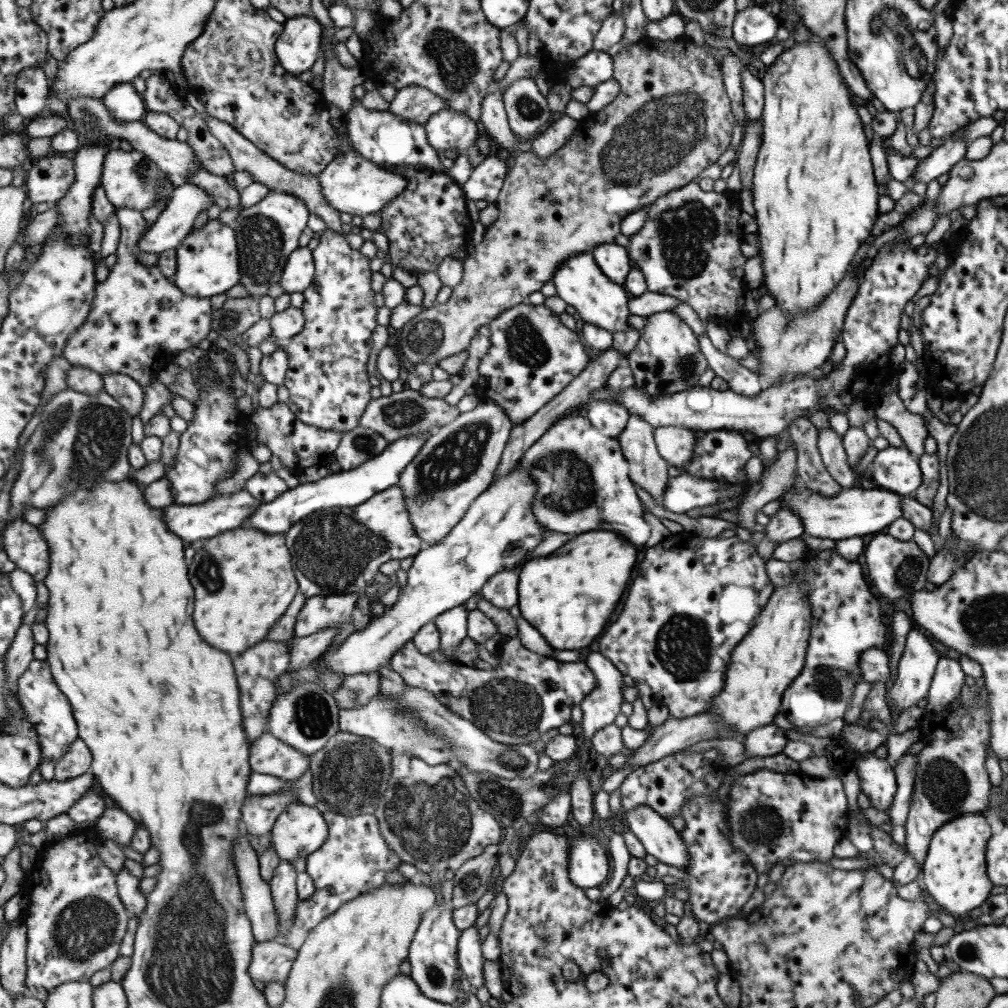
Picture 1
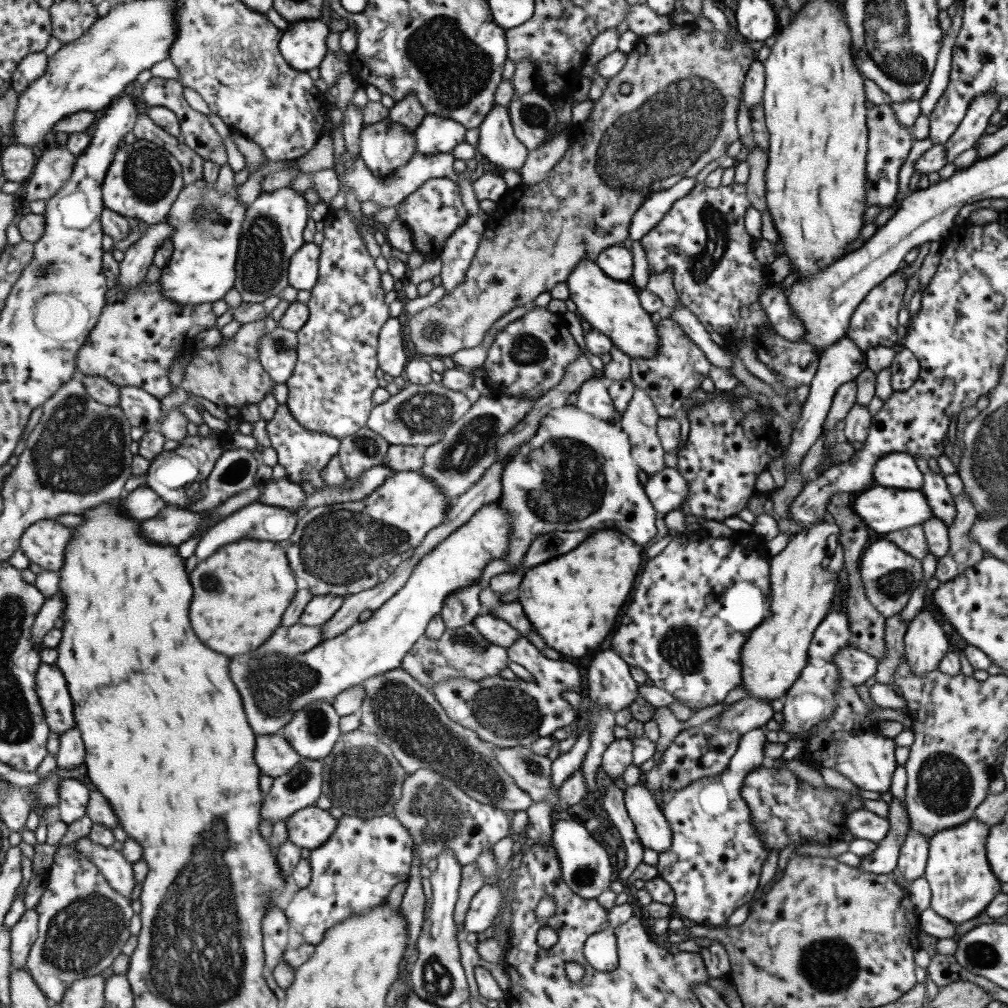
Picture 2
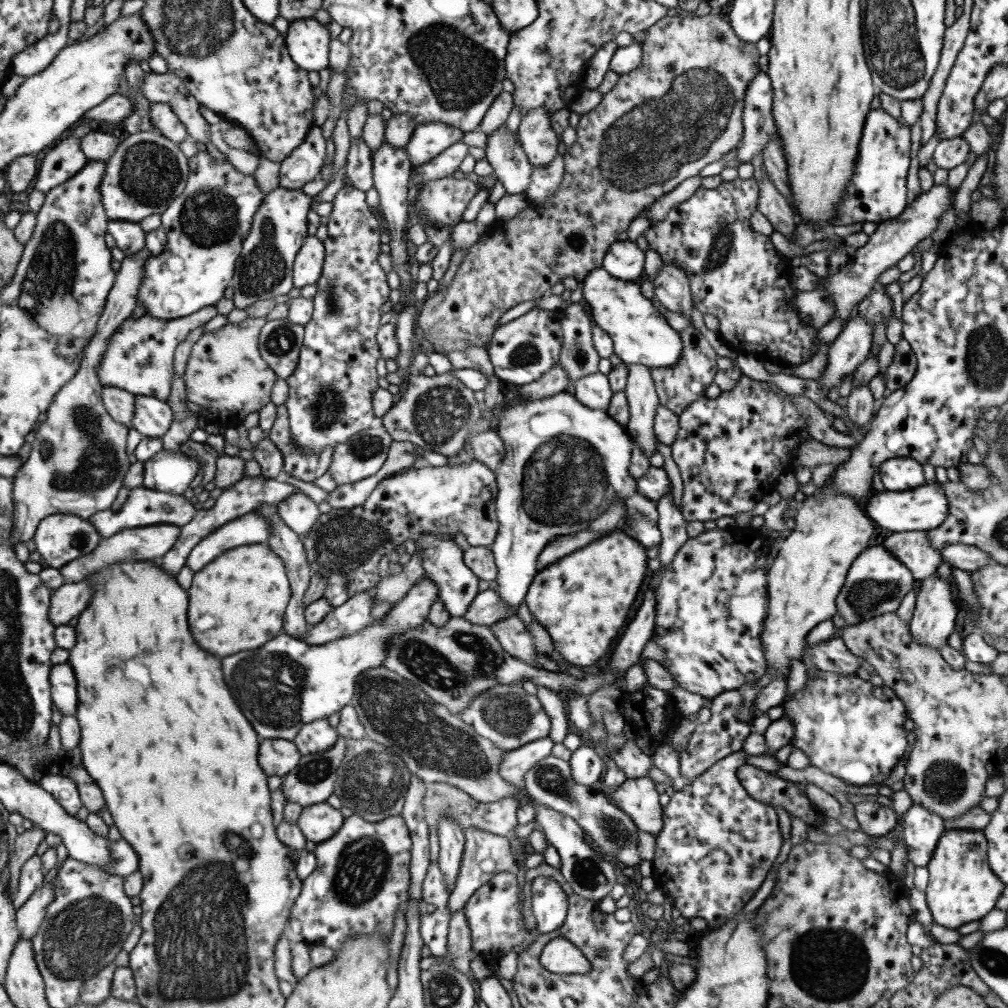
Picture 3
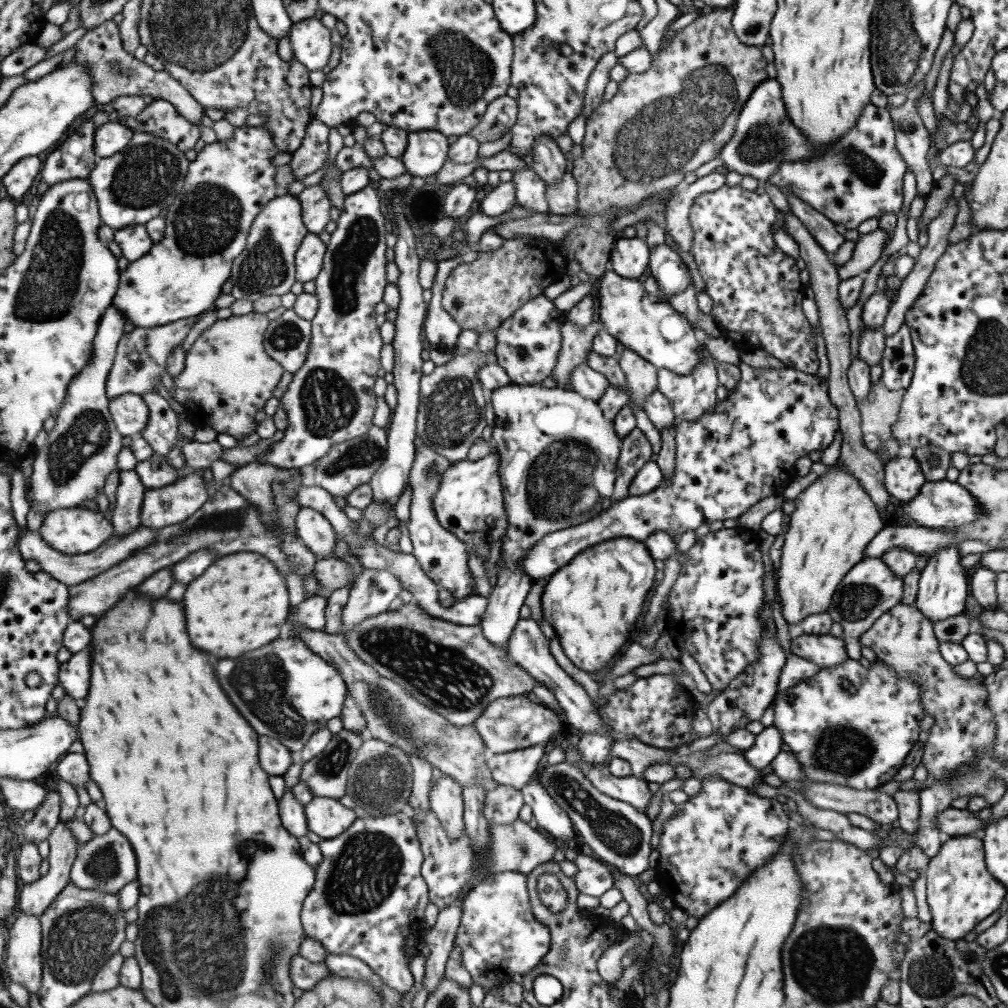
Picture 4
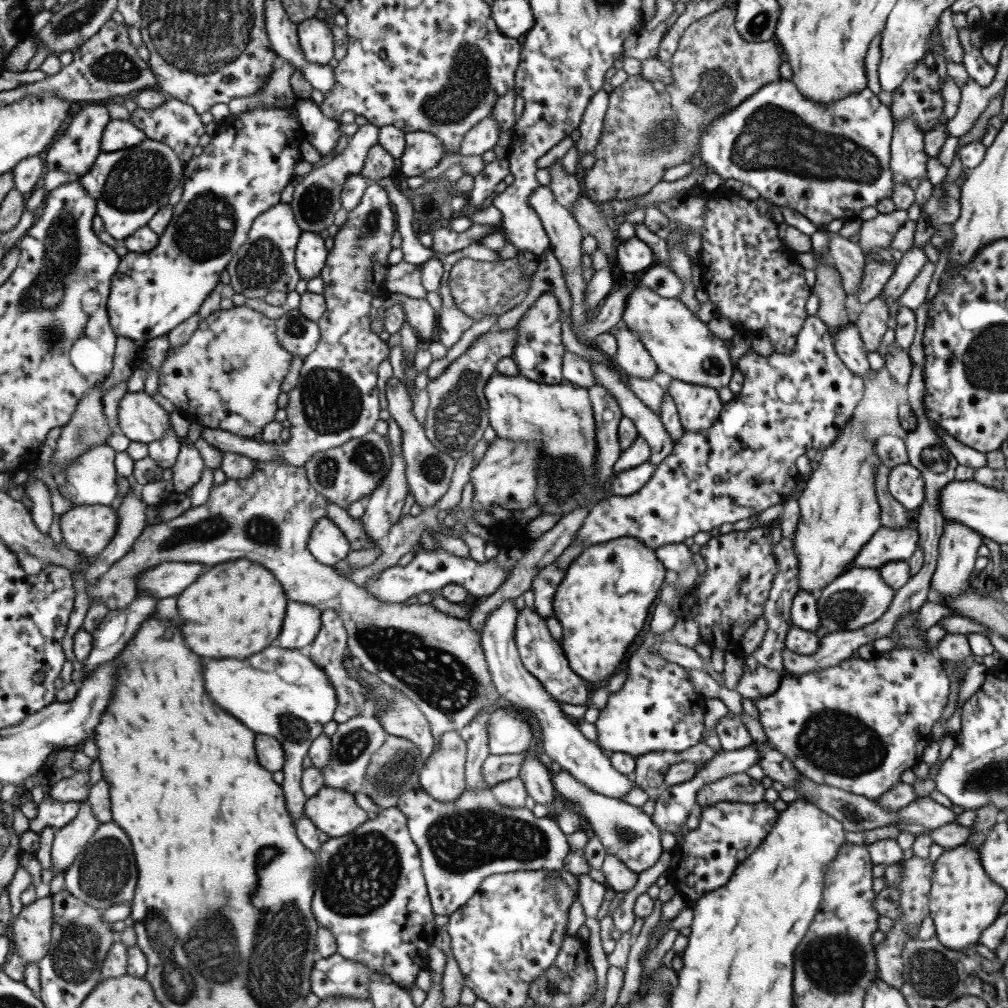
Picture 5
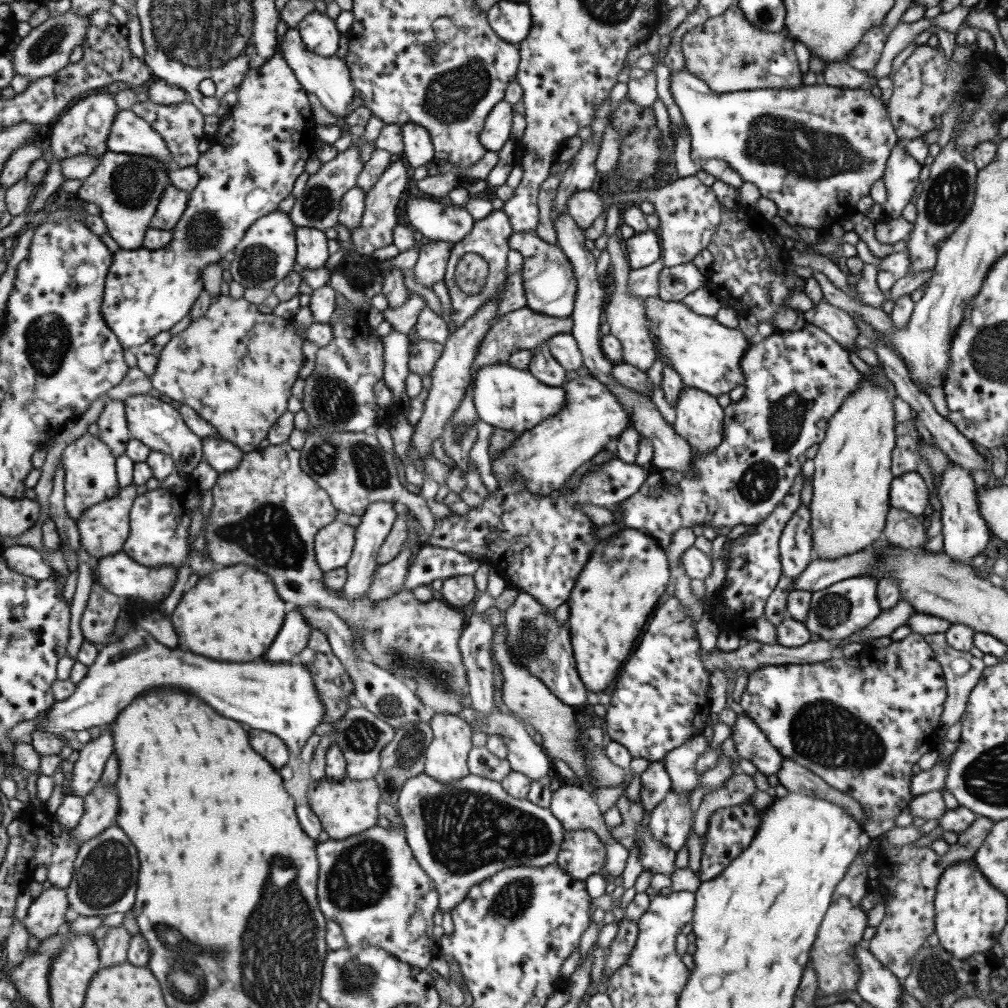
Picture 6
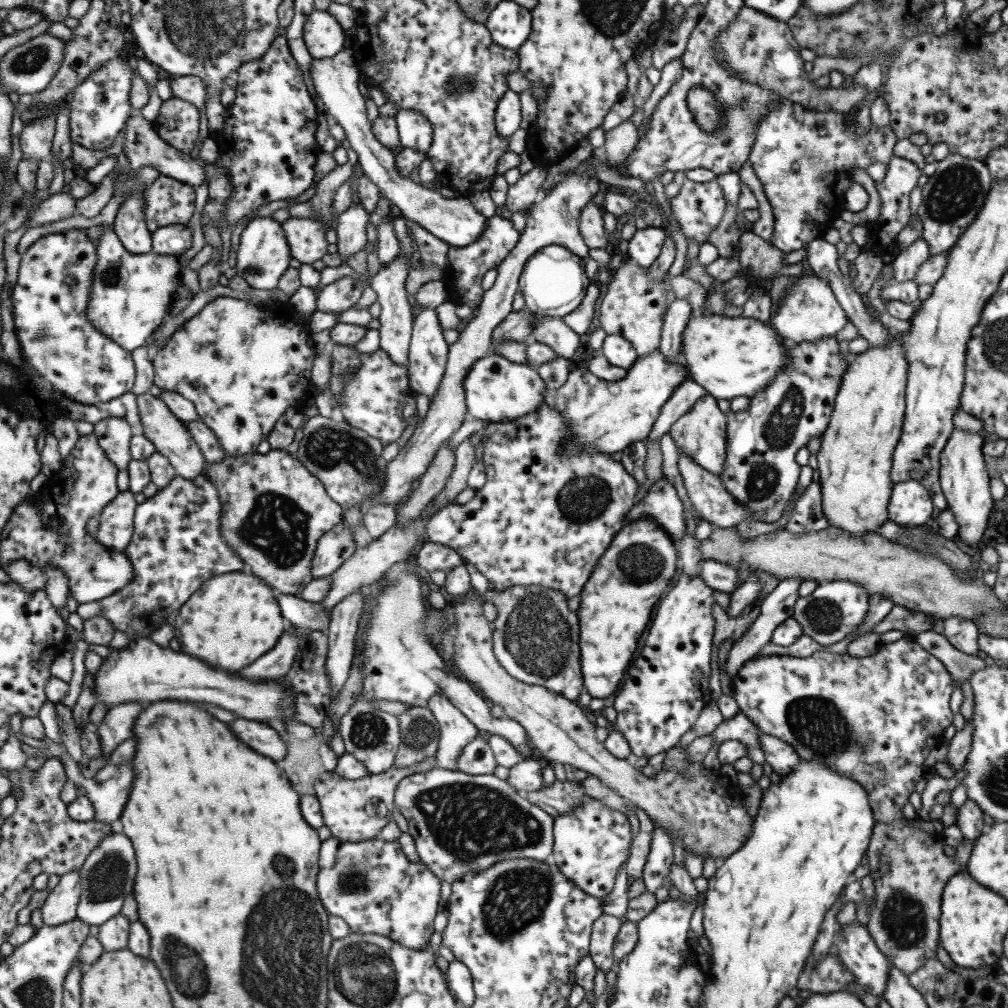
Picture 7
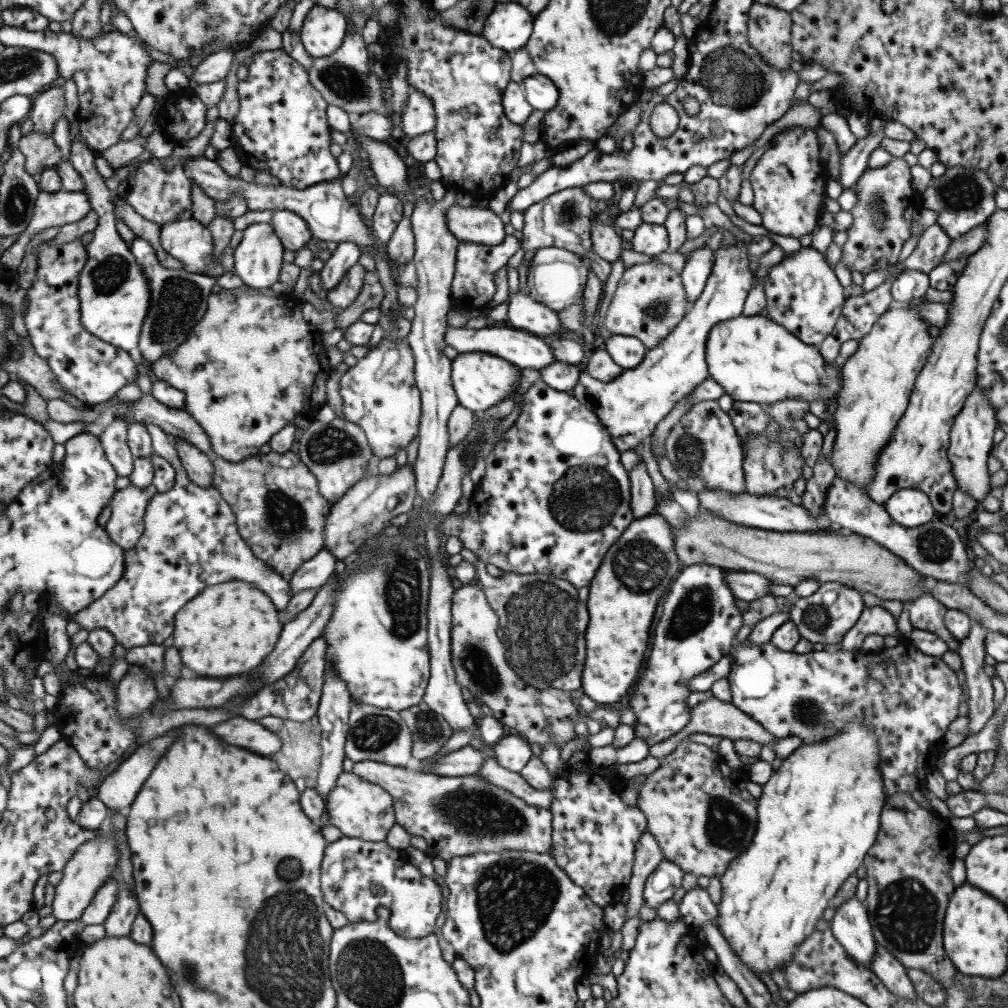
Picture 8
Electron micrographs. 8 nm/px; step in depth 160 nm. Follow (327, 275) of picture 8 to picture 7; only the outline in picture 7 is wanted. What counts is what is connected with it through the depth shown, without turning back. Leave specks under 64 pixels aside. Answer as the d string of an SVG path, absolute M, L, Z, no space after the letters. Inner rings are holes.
M361 202L352 204L340 213L336 230L337 253L343 264L346 264L353 254L357 254L367 246L367 224L369 224L370 215Z

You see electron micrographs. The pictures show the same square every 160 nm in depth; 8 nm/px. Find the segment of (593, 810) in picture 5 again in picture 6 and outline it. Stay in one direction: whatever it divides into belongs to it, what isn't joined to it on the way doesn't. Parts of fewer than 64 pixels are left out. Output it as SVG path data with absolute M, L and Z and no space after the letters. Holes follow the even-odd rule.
M641 824L636 826L634 846L638 848L638 861L643 870L650 870L652 873L660 872L670 877L676 869L673 865L676 851L659 842L651 834L649 827Z

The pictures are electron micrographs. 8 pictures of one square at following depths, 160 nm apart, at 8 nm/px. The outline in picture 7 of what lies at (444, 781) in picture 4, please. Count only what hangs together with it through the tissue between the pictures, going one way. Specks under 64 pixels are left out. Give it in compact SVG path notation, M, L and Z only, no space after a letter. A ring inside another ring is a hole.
M434 695L426 708L438 725L439 736L434 752L436 767L453 770L462 748L480 734L475 725L455 708L450 695Z

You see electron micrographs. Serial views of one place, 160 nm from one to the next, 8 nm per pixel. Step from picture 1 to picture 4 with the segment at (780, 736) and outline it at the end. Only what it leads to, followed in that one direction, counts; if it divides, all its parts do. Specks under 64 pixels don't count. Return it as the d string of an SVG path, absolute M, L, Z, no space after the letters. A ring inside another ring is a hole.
M703 778L701 790L695 796L688 796L683 803L673 806L674 811L661 825L658 858L654 866L654 880L659 888L687 917L701 919L711 908L727 900L738 890L741 883L758 868L761 868L780 850L784 836L790 828L790 821L774 797L763 798L747 789L727 784L725 780Z

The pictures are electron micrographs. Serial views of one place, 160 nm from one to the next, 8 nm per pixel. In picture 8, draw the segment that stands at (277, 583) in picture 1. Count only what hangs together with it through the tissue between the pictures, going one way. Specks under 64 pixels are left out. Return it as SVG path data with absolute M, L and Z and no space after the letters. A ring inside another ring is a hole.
M245 581L207 587L177 614L174 647L181 650L187 668L199 676L231 678L245 674L265 662L275 650L284 630L280 610L271 598Z

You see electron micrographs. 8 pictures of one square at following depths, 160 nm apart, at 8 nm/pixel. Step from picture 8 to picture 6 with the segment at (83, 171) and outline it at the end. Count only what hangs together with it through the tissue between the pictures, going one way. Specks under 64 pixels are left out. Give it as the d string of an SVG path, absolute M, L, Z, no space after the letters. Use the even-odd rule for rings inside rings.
M280 47L277 54L272 56L263 66L252 68L248 72L243 79L243 84L238 88L237 93L238 103L235 107L231 108L231 116L219 124L219 129L210 140L210 147L202 153L201 159L196 165L200 181L191 193L188 210L184 212L182 220L173 230L173 235L175 235L176 239L171 244L168 244L167 247L157 250L149 250L143 247L137 250L119 249L114 253L113 264L106 280L104 304L101 305L101 309L109 328L118 336L124 348L134 349L143 346L143 344L148 343L151 339L155 339L158 334L171 330L177 322L181 322L187 314L192 312L192 309L196 307L197 300L200 299L201 293L203 293L205 289L205 281L203 278L204 270L216 262L221 263L227 252L231 252L231 250L234 251L241 244L245 234L247 234L249 228L253 227L253 224L256 224L257 221L271 214L271 212L278 210L279 204L293 192L293 186L295 186L295 182L297 182L297 177L305 172L307 161L313 158L314 142L317 139L315 132L318 125L315 124L315 120L313 119L311 102L309 102L309 96L307 96L304 85L302 85L301 81L296 77L292 65L288 63L288 59L284 56L284 52L280 50Z

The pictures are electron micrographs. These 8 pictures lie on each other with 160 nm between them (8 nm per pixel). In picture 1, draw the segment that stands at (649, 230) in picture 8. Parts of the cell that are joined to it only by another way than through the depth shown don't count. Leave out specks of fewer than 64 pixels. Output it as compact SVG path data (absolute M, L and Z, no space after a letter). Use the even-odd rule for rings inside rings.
M599 244L591 252L597 268L615 284L622 285L633 265L628 259L625 247L617 244Z

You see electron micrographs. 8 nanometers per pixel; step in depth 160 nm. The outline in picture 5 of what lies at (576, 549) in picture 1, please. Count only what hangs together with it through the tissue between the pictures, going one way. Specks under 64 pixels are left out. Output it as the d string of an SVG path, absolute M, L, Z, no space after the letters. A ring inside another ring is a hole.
M619 537L604 543L585 546L564 570L563 578L555 587L552 598L552 616L562 628L561 649L569 669L581 680L591 684L605 684L615 674L615 668L624 660L628 646L641 632L649 606L659 594L664 581L665 567L657 560L654 549L645 546L639 539Z

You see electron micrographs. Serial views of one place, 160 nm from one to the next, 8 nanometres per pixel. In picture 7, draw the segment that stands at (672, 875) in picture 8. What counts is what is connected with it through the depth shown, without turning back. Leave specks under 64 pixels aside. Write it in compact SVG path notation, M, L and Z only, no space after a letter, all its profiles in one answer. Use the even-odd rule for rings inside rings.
M653 824L653 832L649 843L649 852L645 859L641 880L648 893L659 889L661 882L668 878L668 870L672 863L672 838L670 834L661 827Z

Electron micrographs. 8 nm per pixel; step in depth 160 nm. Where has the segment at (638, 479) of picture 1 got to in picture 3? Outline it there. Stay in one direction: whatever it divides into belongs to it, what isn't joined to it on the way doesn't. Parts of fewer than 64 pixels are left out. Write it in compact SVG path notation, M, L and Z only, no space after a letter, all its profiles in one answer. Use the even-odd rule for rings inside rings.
M625 364L627 369L624 393L628 404L628 421L625 424L628 438L644 450L649 458L654 451L655 436L652 429L658 396L649 372L649 368L642 364Z

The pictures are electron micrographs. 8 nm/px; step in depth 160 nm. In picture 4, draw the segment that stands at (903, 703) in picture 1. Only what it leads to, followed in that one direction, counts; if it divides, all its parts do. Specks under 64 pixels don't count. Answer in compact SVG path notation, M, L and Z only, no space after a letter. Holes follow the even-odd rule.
M957 545L942 546L935 554L931 554L926 565L920 570L918 589L912 604L931 623L945 620L945 617L961 614L964 610L964 600L967 596L968 574L959 565Z

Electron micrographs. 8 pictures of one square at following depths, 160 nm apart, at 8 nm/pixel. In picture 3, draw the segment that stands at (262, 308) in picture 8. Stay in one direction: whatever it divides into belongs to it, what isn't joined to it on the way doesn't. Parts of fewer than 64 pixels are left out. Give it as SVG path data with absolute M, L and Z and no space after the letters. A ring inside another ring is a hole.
M247 317L240 323L227 323L225 326L205 333L194 346L184 379L186 380L187 400L203 407L209 414L207 420L224 428L240 424L249 414L260 411L272 402L272 390L276 386L278 376L261 356L260 334L266 325L267 318Z

